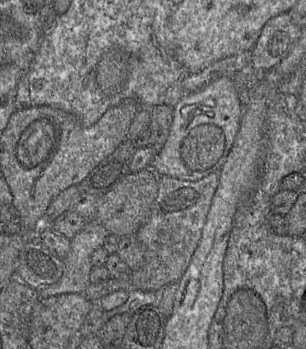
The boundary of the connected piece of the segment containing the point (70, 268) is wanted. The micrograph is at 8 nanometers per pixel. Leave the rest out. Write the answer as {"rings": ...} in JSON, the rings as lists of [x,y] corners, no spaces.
{"rings":[[[96,220],[87,223],[72,239],[70,251],[64,259],[64,271],[61,278],[41,290],[40,298],[47,298],[64,293],[84,294],[90,284],[92,270],[91,255],[102,247],[109,232]]]}

